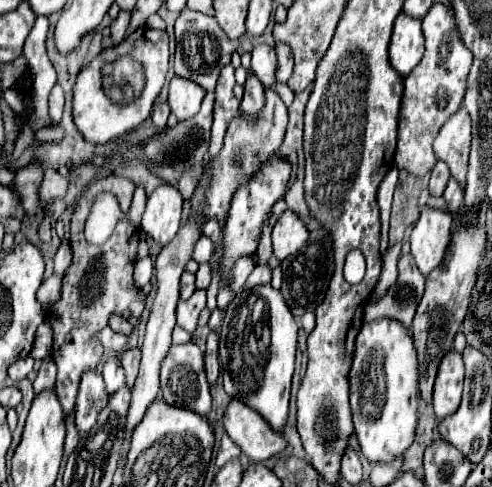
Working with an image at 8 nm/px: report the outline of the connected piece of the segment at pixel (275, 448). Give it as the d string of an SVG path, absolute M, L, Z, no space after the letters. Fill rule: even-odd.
M238 399L228 405L222 421L232 441L254 463L282 453L288 445L282 433L274 431L258 411L248 409L248 405Z

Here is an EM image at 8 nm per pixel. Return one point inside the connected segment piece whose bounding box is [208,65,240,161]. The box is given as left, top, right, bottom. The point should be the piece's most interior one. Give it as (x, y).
(226, 108)

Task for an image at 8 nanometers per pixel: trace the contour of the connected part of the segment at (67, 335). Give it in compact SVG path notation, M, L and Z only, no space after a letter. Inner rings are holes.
M110 175L106 179L100 179L92 187L86 189L86 193L78 201L78 207L72 215L70 243L72 243L74 259L62 279L60 299L50 305L48 317L46 317L46 321L50 323L52 333L54 333L52 359L58 367L58 381L56 381L54 391L60 399L66 415L74 409L82 371L96 369L98 361L102 359L102 347L94 339L96 333L100 333L108 325L108 319L114 313L120 315L124 309L130 307L132 313L136 313L136 317L140 317L144 311L144 301L140 299L140 287L134 283L134 263L136 263L136 255L138 255L140 235L138 235L138 227L134 223L130 223L130 219L126 219L134 189L136 189L136 185L128 177ZM104 191L116 195L120 209L124 211L124 219L118 221L114 235L104 245L90 245L84 239L84 219L90 213L94 193L104 193Z

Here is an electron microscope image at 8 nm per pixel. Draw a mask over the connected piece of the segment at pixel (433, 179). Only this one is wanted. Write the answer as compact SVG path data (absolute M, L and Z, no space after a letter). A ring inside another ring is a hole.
M438 161L436 167L434 167L432 173L430 173L430 185L428 185L430 195L434 195L434 197L442 197L448 179L450 179L450 171L448 171L448 167L446 167L442 161Z

